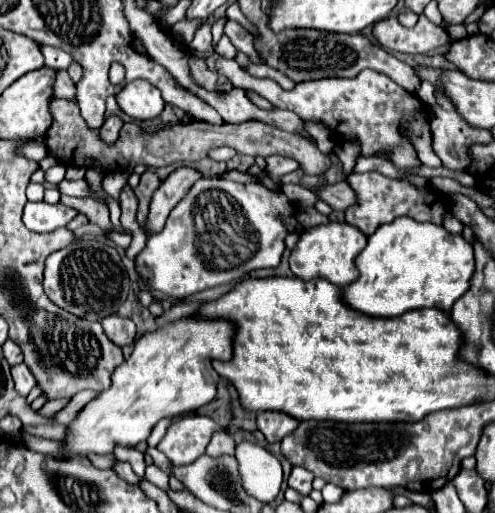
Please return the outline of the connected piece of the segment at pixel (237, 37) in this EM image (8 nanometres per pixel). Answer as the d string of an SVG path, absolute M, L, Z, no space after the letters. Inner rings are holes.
M228 20L224 26L224 34L228 34L228 38L234 42L234 46L244 52L250 62L254 64L264 64L264 60L260 58L260 54L254 48L254 38L247 30L244 30L237 22Z

